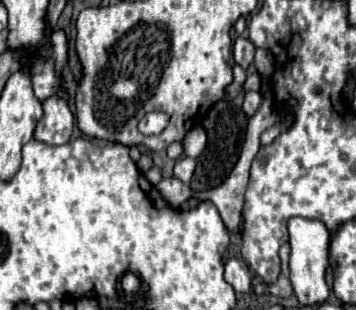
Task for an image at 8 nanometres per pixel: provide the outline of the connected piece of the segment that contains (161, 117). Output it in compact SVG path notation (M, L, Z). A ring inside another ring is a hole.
M153 111L153 113L147 113L141 121L139 121L139 131L143 135L159 135L169 123L169 115L167 113L159 113L159 111Z

